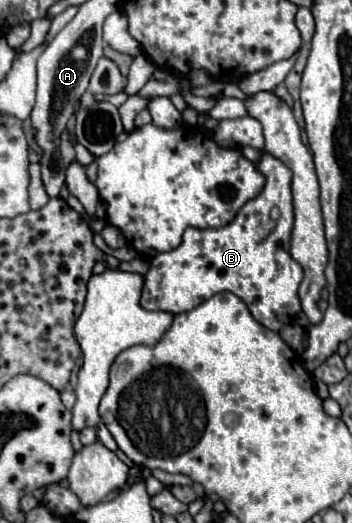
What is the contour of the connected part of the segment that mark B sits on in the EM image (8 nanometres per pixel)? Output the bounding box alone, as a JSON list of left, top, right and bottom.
[139,153,303,331]

